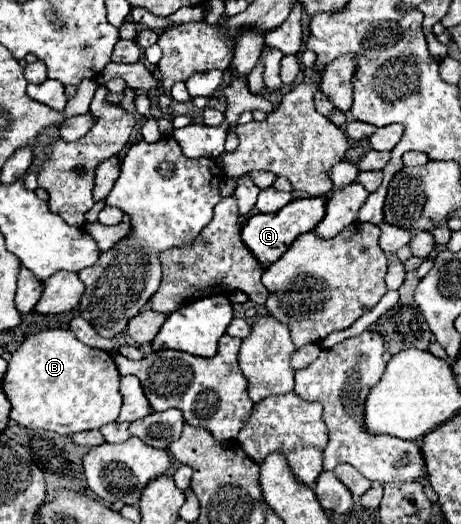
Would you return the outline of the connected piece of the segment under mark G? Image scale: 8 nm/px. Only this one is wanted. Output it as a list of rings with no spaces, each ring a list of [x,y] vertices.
[[[310,197],[310,199],[294,199],[288,205],[284,205],[280,211],[276,213],[256,213],[252,217],[248,217],[242,223],[242,243],[250,249],[250,253],[256,257],[256,261],[262,267],[272,265],[274,261],[278,261],[282,257],[282,253],[290,247],[290,243],[306,231],[312,231],[324,217],[324,203],[326,197]]]

